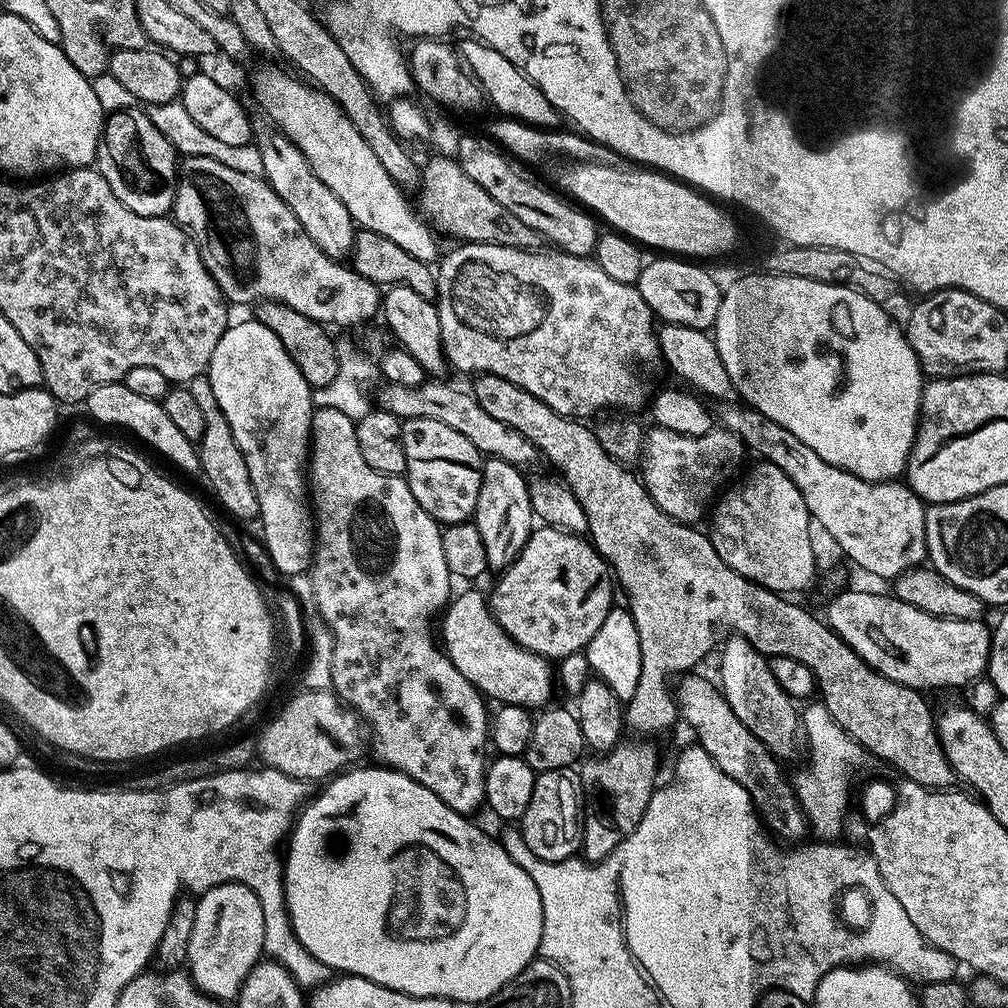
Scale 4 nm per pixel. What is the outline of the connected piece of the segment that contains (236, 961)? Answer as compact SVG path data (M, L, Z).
M219 884L196 900L186 971L193 984L214 1000L235 1001L246 974L265 955L262 902L244 884Z

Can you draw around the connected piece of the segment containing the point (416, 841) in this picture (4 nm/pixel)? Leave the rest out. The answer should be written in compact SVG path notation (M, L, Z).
M349 767L331 777L321 787L325 788L317 796L315 793L299 809L290 829L282 859L286 910L294 934L298 942L302 942L302 946L310 950L314 958L318 958L318 962L337 973L361 976L390 990L411 996L441 996L443 1000L465 1000L472 1006L479 1005L480 1001L490 998L502 985L514 979L531 960L537 959L542 938L542 898L538 894L538 886L534 886L534 878L530 878L530 874L526 874L526 870L522 870L522 866L510 858L497 837L495 840L494 837L487 836L478 825L471 824L473 821L469 817L450 810L450 806L446 806L438 794L426 790L426 786L414 782L414 778L396 772L393 768L360 767Z

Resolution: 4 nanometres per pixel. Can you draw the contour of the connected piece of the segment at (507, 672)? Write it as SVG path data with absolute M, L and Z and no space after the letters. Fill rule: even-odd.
M464 592L460 597L458 596L443 609L444 621L441 622L440 628L438 624L438 636L440 632L439 639L442 641L442 647L448 653L450 662L454 662L458 674L462 674L462 678L466 678L466 682L474 685L489 701L517 704L529 710L543 709L551 701L548 699L552 696L552 680L554 684L553 665L544 657L513 642L510 634L506 634L506 630L502 630L499 622L492 617L492 610L485 593L483 596L480 592Z

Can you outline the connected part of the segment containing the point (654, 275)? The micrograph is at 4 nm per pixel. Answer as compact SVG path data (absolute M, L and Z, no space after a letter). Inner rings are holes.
M649 259L635 283L642 298L646 298L646 306L650 306L653 317L659 318L665 324L711 329L718 318L722 284L691 259L660 259L664 260Z

